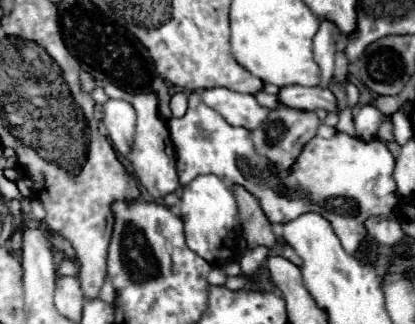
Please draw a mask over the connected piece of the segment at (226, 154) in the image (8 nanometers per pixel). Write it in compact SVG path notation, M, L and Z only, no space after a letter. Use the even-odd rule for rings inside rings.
M201 91L189 95L187 113L183 117L167 119L167 129L177 153L177 175L181 185L205 173L221 177L227 187L241 185L259 201L271 225L277 227L293 221L299 213L321 213L321 217L331 223L349 255L359 251L367 253L371 249L363 221L381 213L393 217L393 209L399 203L393 179L395 159L379 139L363 141L341 131L335 131L329 139L317 135L305 143L293 169L289 169L289 177L273 177L269 161L253 149L251 131L231 127L215 109L209 109L201 101Z

